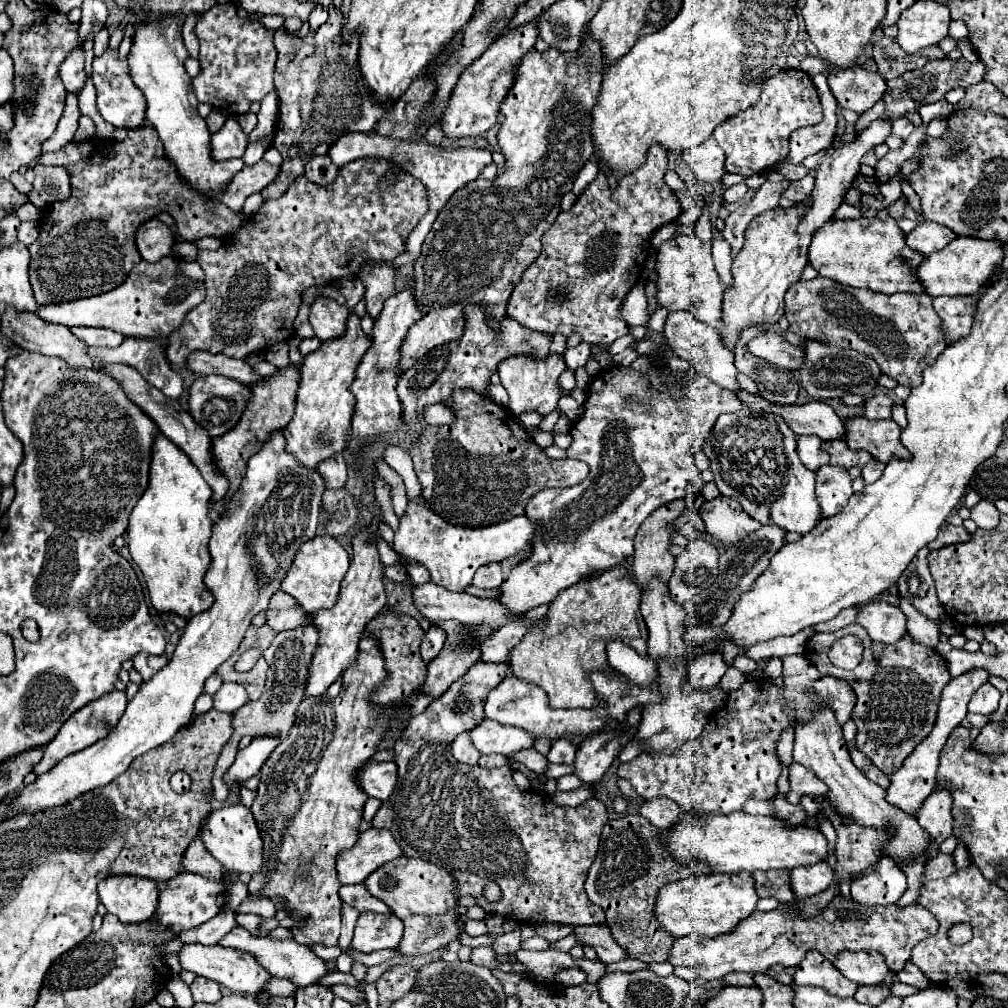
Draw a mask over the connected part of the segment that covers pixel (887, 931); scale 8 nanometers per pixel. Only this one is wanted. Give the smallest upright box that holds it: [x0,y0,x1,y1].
[670,894,938,982]

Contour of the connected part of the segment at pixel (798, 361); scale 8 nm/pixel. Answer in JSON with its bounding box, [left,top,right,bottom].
[748,330,804,372]

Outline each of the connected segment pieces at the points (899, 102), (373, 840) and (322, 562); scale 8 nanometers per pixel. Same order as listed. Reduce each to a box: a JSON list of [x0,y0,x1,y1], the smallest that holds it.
[[856,58,984,132],[336,828,402,884],[282,534,350,614]]

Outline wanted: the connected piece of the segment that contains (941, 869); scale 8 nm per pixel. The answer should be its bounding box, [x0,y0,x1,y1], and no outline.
[926,852,956,882]

